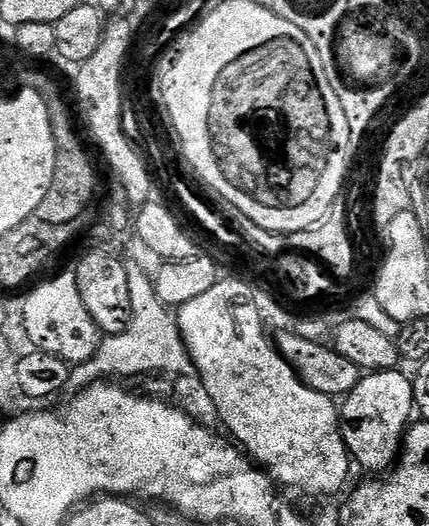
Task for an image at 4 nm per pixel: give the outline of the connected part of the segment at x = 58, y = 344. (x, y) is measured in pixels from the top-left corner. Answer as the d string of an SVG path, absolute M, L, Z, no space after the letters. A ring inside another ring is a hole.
M76 273L57 274L50 282L35 287L25 298L21 318L25 321L25 334L30 342L28 345L34 350L59 356L64 362L76 364L91 360L101 346L101 329L79 294Z

